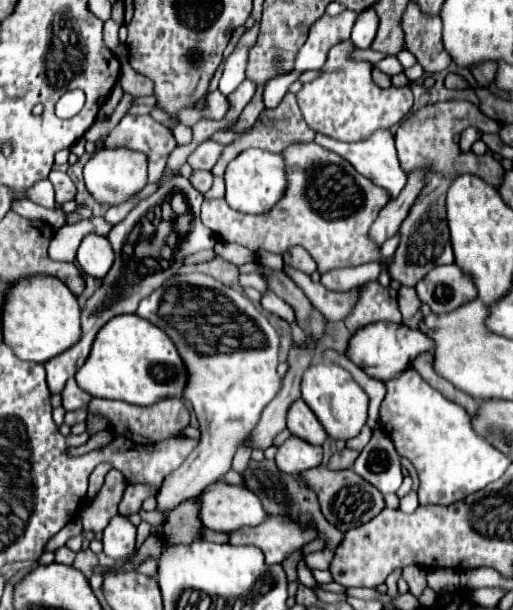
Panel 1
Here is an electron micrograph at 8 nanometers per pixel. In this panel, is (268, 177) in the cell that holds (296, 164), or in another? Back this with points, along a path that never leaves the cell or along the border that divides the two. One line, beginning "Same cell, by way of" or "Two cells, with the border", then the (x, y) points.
Two cells, with the border (225, 197), (229, 206), (237, 209), (239, 212), (254, 215), (268, 212), (281, 200), (285, 193), (286, 168), (281, 153)

